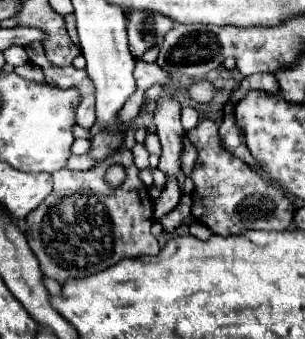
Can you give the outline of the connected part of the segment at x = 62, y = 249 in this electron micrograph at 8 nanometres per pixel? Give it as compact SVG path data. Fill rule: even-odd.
M122 149L88 171L60 169L52 175L52 193L26 217L26 239L46 277L64 283L70 277L70 271L78 271L78 277L88 277L90 271L104 271L122 259L156 255L160 251L158 241L150 233L154 201L148 187L138 179L138 173L132 153ZM116 163L126 169L126 181L120 187L110 189L104 183L104 173Z

